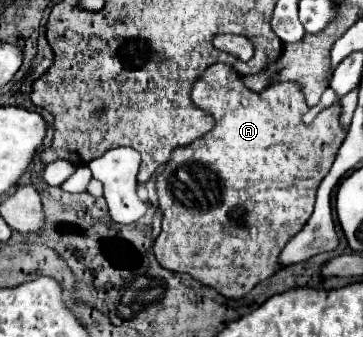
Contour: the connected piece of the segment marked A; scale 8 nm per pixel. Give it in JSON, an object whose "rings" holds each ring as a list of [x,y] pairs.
{"rings":[[[216,63],[200,75],[192,89],[192,101],[214,115],[216,127],[194,143],[176,149],[158,175],[162,231],[154,243],[154,257],[164,269],[190,273],[196,281],[214,287],[224,297],[242,299],[282,267],[278,261],[280,251],[310,219],[316,189],[324,177],[320,171],[330,169],[338,147],[346,139],[346,129],[340,123],[342,105],[326,107],[306,125],[302,117],[310,107],[304,103],[298,83],[270,83],[264,91],[256,93],[226,63]]]}

